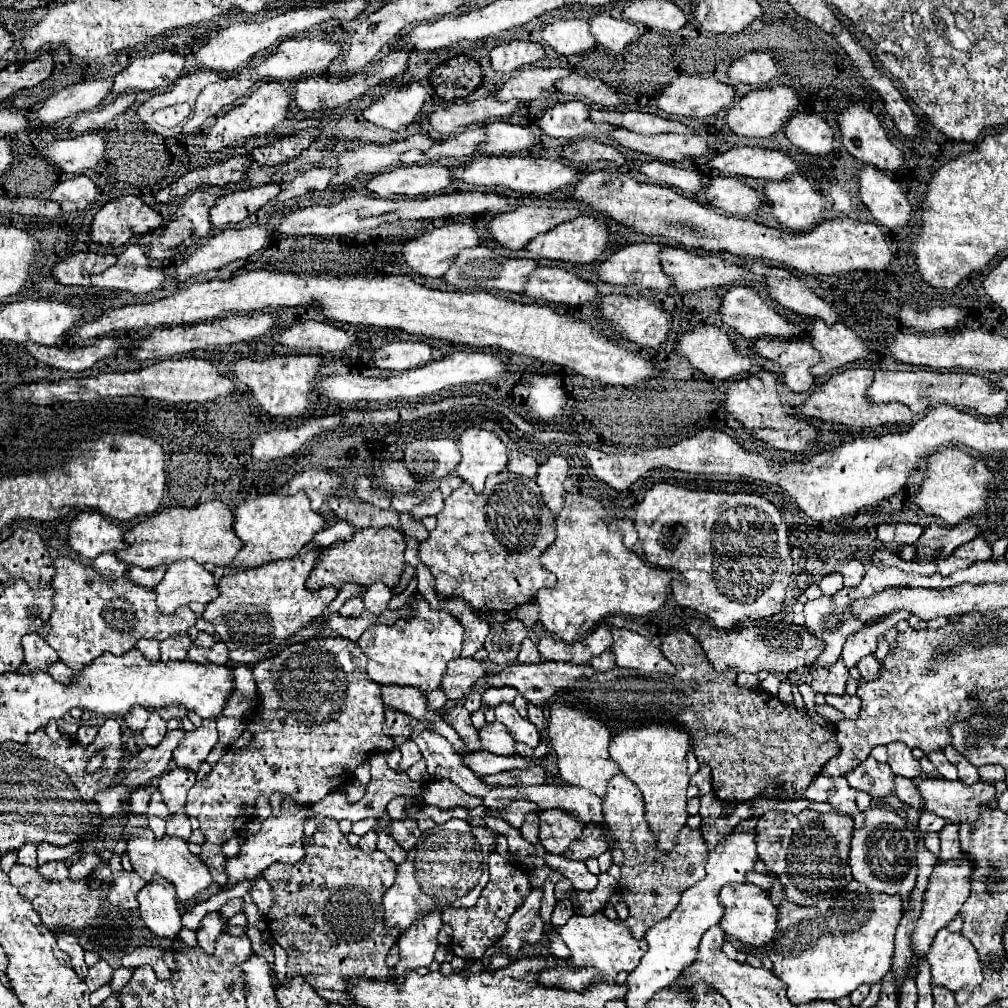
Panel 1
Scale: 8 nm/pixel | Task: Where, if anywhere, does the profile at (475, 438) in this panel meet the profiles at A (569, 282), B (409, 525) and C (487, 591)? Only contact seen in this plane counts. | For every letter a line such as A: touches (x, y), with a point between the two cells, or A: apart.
A: apart
B: apart
C: touches (484, 483)

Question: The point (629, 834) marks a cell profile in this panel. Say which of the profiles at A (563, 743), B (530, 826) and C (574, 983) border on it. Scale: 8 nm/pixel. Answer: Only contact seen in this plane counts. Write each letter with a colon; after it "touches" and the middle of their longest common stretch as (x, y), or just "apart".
A: touches (607, 782)
B: apart
C: touches (631, 932)

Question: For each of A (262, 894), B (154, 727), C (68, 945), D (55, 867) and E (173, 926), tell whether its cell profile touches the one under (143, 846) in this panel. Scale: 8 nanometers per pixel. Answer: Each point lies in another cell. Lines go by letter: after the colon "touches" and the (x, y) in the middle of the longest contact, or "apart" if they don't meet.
A: apart
B: apart
C: apart
D: apart
E: touches (170, 882)

